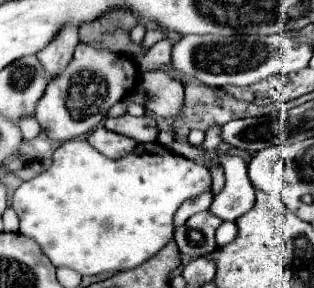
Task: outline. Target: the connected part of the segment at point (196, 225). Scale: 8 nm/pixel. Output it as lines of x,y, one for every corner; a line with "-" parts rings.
210,210
198,212
192,218
186,220
186,224
178,226
174,230
174,240
180,248
180,254
188,258
198,258
216,248
214,232
222,224
218,216
214,216

